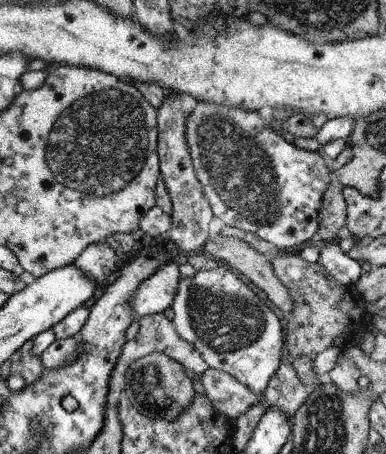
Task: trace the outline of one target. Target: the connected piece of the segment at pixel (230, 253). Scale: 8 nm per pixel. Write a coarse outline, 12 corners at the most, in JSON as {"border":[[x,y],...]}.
{"border":[[207,238],[203,251],[245,275],[289,321],[292,299],[270,261],[244,240]]}

